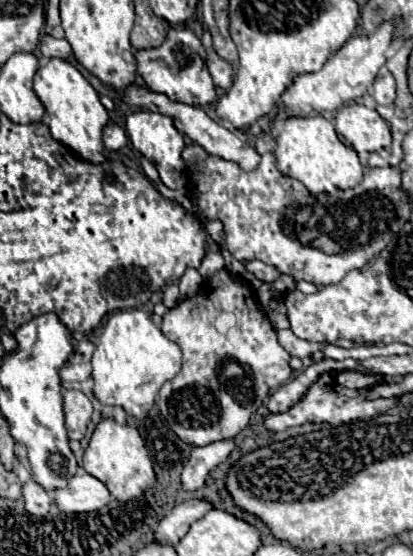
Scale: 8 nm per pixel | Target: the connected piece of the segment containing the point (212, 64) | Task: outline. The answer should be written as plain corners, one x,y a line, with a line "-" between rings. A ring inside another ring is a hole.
209,31
203,33
201,41
203,41
205,51
207,51
207,67
209,67
209,73
211,73
213,81
215,81
215,85
227,91
227,89
233,85
235,67
233,67
229,61
225,61
223,57
217,55
217,51
213,49
213,37
211,37

